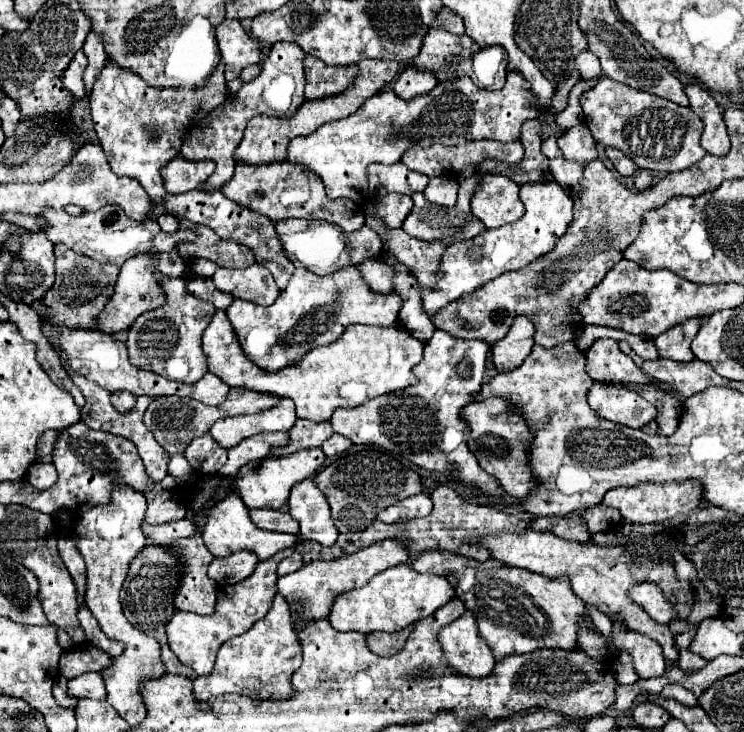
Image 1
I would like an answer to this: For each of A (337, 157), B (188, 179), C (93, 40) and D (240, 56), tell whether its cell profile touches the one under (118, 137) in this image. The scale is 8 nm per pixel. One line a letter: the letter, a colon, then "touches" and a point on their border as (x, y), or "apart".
A: apart
B: touches (162, 176)
C: touches (97, 75)
D: touches (224, 69)

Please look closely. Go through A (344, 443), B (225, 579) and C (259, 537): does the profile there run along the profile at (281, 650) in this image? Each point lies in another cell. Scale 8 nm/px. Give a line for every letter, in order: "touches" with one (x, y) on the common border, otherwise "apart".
A: apart
B: apart
C: apart

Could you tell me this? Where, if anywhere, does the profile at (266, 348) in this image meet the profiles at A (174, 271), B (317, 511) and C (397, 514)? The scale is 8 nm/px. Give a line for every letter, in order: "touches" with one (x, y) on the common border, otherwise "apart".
A: apart
B: apart
C: apart

